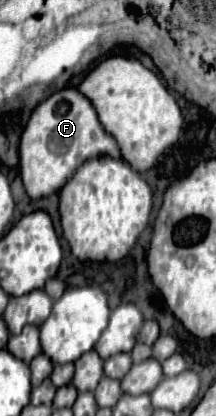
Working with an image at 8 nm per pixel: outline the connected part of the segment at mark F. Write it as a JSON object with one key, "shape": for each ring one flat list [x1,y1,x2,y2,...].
{"shape":[[62,89,42,101,20,139,20,177,30,199,40,199,56,193,74,175,78,165,92,157,108,155,120,159,120,151,110,135,102,129,92,103,76,89]]}

